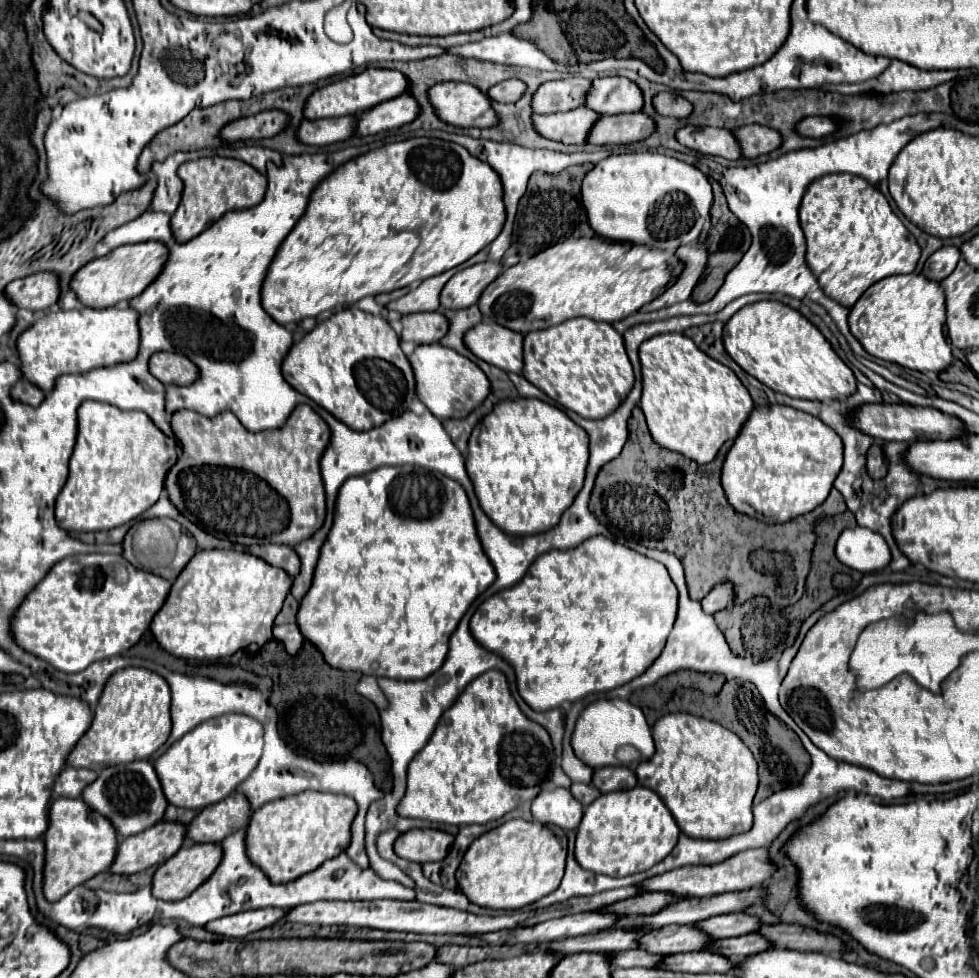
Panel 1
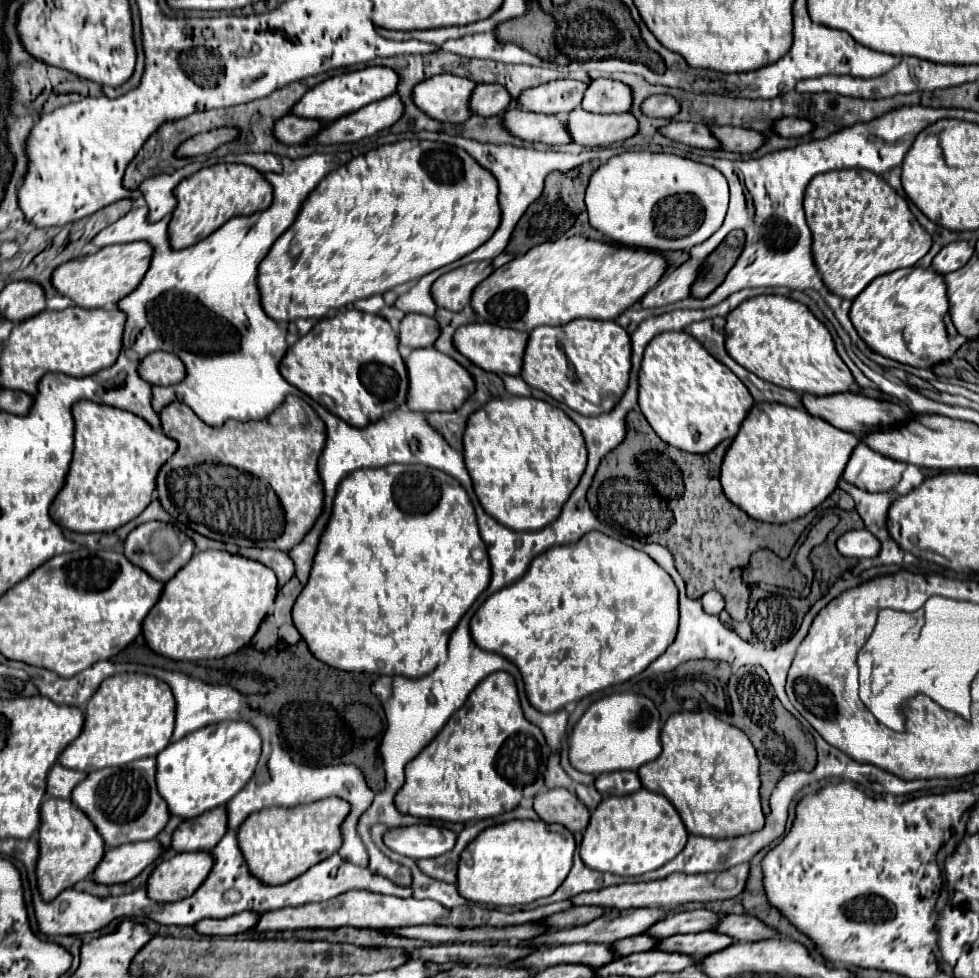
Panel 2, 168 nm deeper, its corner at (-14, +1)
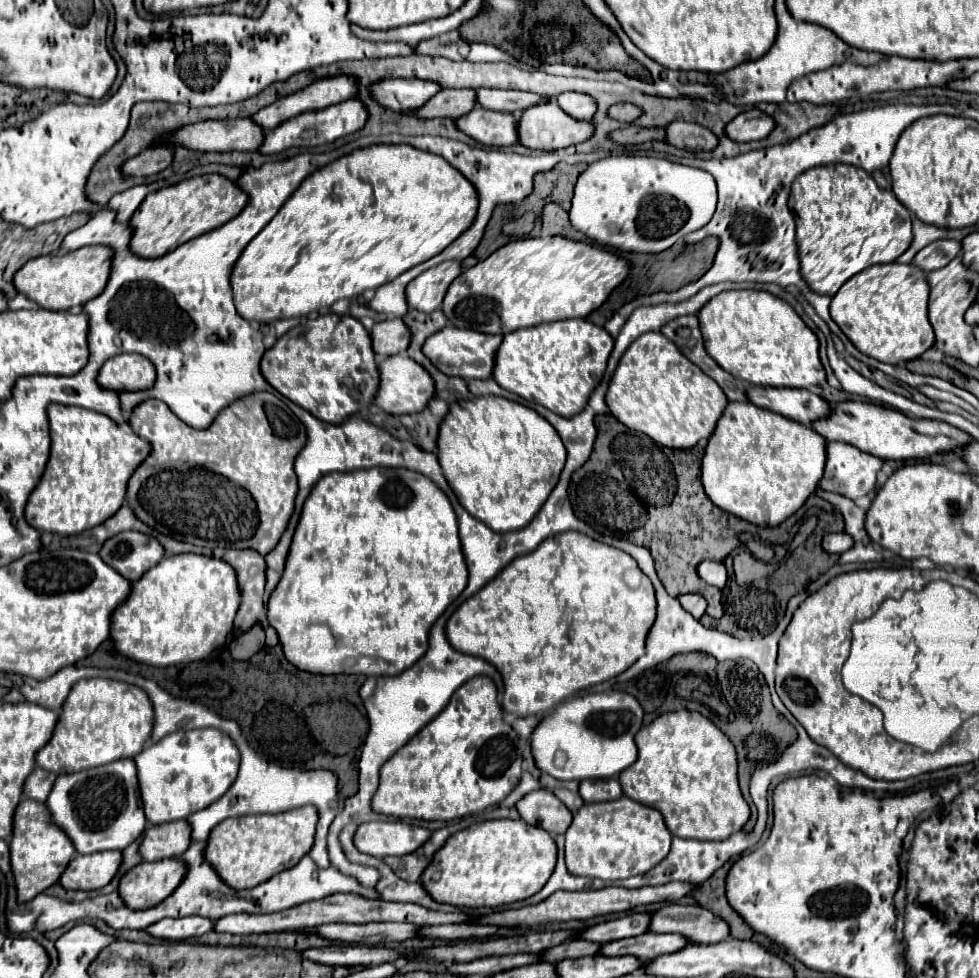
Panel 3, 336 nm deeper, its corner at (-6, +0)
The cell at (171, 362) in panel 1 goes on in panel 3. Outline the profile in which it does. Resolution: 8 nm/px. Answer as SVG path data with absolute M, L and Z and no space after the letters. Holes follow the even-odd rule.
M119 354L99 372L99 384L117 392L125 390L147 390L157 380L157 370L151 360L141 354Z

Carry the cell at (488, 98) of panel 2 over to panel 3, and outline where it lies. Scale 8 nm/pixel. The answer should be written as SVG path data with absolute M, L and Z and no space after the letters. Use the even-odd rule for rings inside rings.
M457 88L457 90L441 90L437 92L419 112L413 112L421 118L461 118L477 106L477 92L473 88Z

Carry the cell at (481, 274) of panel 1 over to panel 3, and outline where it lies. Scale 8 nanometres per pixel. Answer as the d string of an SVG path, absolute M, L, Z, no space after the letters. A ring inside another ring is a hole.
M457 260L443 262L435 268L429 268L421 276L417 276L415 282L409 284L407 302L411 304L411 308L417 308L427 314L441 308L447 288L461 272L463 272L463 268L461 268L461 262L457 262Z

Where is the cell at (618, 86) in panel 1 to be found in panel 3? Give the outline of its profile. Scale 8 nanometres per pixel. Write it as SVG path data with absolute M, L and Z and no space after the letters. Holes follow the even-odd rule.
M563 92L559 94L557 104L577 120L591 120L597 112L597 102L593 96L583 92Z

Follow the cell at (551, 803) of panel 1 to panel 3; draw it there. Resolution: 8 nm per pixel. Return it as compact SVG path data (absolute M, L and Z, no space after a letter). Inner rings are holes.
M549 790L529 792L517 802L517 810L527 824L545 828L553 836L565 834L567 824L573 820L573 814L567 810L567 806Z

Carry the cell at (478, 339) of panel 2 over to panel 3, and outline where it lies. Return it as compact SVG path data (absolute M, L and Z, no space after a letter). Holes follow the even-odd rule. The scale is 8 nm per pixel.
M447 326L441 332L433 334L425 346L423 352L431 358L431 362L445 374L449 376L461 376L467 380L479 378L479 380L487 380L493 376L493 366L495 366L495 354L499 350L503 342L503 336L491 336L491 334L483 334L483 332L473 332L473 330L461 330L461 328L453 328Z

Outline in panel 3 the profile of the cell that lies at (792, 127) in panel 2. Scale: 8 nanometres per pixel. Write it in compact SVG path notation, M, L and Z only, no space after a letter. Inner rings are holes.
M753 108L753 110L747 110L747 112L741 112L737 118L733 118L725 132L731 140L737 140L737 142L751 142L751 140L763 140L765 136L771 134L771 130L775 128L775 120Z

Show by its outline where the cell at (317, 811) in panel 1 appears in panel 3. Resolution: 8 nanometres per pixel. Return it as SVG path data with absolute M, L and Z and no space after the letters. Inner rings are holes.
M301 806L283 814L255 814L241 818L227 818L213 828L207 844L207 860L219 870L223 882L235 890L255 888L275 874L299 864L315 844L315 828L319 810L315 806Z

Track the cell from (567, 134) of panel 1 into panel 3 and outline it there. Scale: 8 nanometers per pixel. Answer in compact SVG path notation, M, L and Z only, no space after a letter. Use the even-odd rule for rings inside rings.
M473 108L467 116L457 120L459 130L487 146L513 146L519 144L519 118L515 114Z

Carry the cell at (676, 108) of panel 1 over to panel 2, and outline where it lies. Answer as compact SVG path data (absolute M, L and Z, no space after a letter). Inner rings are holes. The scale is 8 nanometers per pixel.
M653 95L653 97L647 97L643 103L641 103L641 111L643 115L647 117L663 117L663 119L671 119L677 111L679 111L679 105L673 97L669 95Z

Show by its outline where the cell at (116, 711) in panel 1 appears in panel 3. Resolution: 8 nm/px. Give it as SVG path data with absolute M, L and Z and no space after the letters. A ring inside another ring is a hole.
M91 678L91 680L79 680L67 698L67 704L63 704L63 714L59 716L59 724L53 732L53 738L41 752L37 752L37 766L43 770L51 770L55 774L61 774L61 770L73 770L81 772L87 768L103 766L121 758L135 758L151 740L155 724L155 712L151 698L147 698L147 692L143 688L137 688L127 682L119 680L107 680L107 678Z

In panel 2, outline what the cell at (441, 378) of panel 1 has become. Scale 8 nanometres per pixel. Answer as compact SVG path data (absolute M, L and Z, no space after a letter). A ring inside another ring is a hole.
M433 347L415 349L411 351L411 355L405 361L407 361L407 375L411 379L411 387L409 387L405 405L411 411L419 411L419 413L455 411L475 391L475 381L471 379L471 375L455 359L435 351Z

